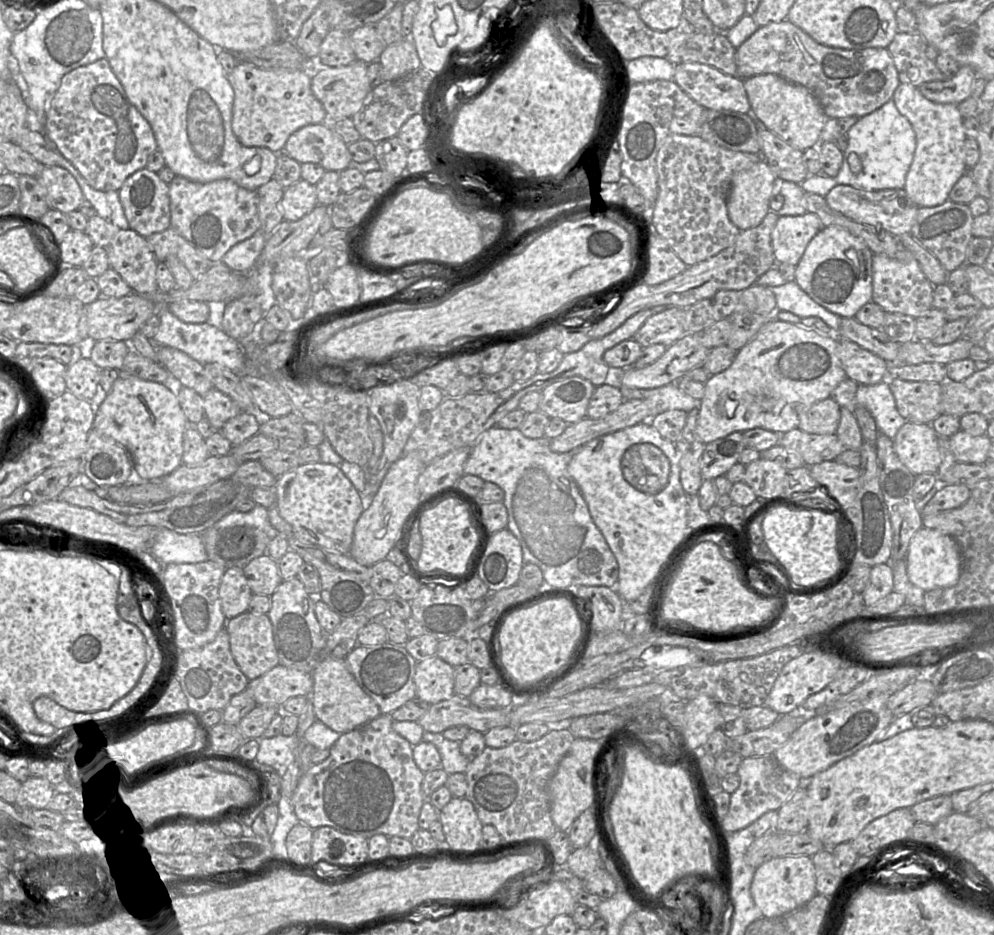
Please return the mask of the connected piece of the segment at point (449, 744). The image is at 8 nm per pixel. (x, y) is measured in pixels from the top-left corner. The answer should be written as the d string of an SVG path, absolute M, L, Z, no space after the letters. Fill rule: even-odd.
M424 732L423 741L436 746L441 756L441 767L449 774L465 773L470 760L461 752L461 742L451 741L442 733Z

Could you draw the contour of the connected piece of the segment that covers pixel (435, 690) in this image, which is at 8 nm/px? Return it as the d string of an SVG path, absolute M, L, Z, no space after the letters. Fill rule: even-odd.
M437 655L417 662L414 675L416 697L430 705L450 699L454 694L455 667Z

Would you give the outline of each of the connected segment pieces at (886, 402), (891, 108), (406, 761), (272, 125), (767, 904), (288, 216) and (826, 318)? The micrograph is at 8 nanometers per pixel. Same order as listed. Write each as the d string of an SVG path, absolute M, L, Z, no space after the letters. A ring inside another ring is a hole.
M883 380L875 385L859 385L853 405L851 406L853 412L855 406L862 406L867 409L874 418L879 433L891 439L894 439L899 429L906 422L905 418L903 418L897 410L895 398L890 389L888 380Z
M890 99L880 108L860 117L847 132L849 144L844 151L842 166L835 177L823 173L809 175L800 185L807 193L826 196L836 185L850 185L867 191L903 189L916 151L916 134L909 122Z
M381 714L372 721L341 734L330 748L330 754L323 762L313 765L304 773L291 798L297 818L309 827L332 827L344 834L362 836L367 839L383 834L411 840L419 829L421 808L427 800L422 792L425 773L416 765L412 744L393 729L391 715Z
M238 63L228 80L234 90L232 131L246 147L266 147L281 153L289 136L298 129L328 122L323 105L311 90L310 72L263 69L252 63Z
M775 857L756 868L751 895L764 918L783 917L808 903L815 895L816 878L812 857Z
M300 179L284 189L280 208L283 219L297 221L318 205L316 185Z
M788 281L780 286L769 287L777 301L777 310L791 312L799 317L818 317L835 333L841 323L841 317L815 302L804 292L796 281Z

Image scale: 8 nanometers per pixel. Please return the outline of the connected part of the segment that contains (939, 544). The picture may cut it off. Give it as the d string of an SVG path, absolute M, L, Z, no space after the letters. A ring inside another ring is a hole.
M921 527L912 537L906 554L907 575L912 584L925 592L956 585L962 571L962 555L957 542L941 531Z

